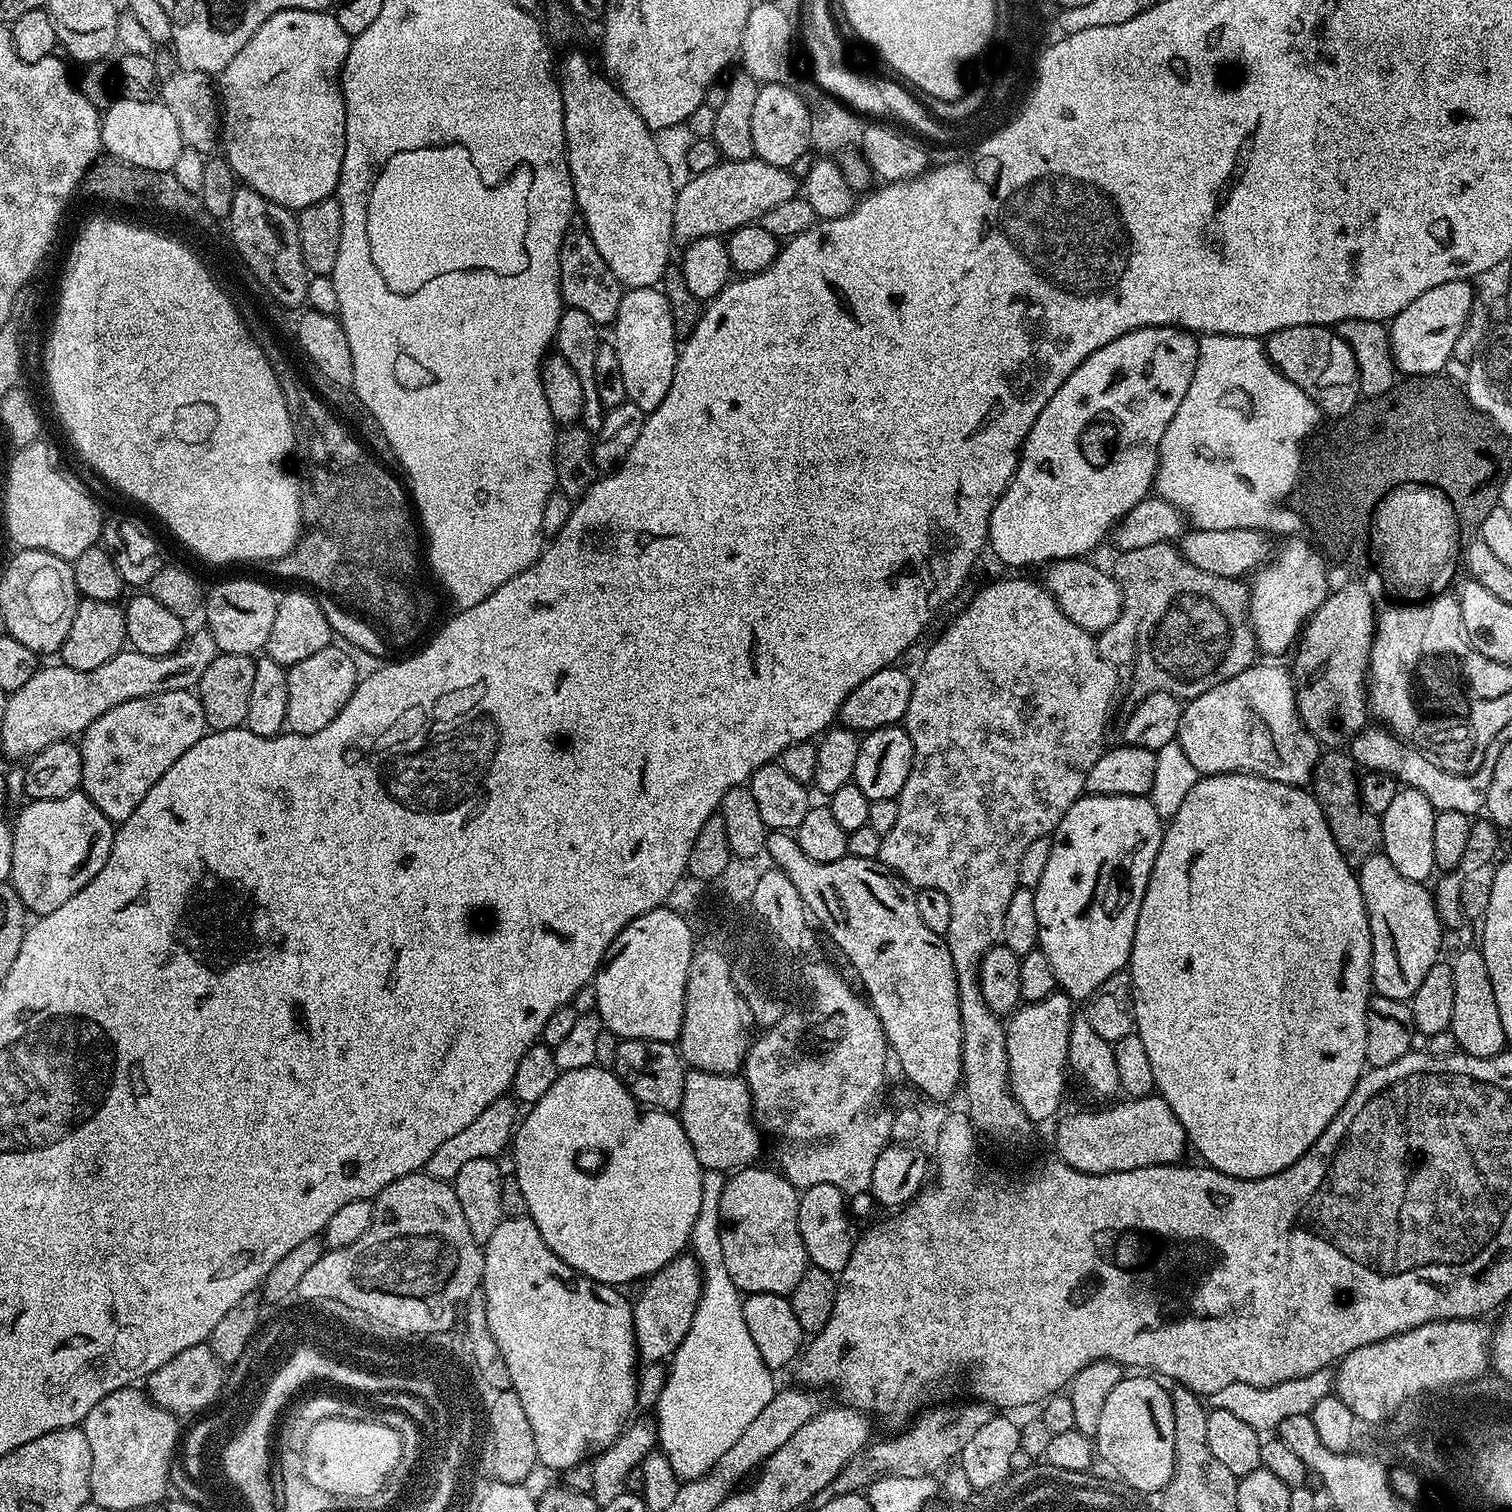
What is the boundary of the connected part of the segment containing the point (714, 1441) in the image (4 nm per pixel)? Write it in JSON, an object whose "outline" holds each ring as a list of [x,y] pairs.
{"outline":[[[704,1169],[702,1174],[702,1207],[698,1210],[698,1219],[692,1227],[690,1241],[691,1255],[696,1257],[700,1269],[704,1272],[704,1285],[698,1302],[698,1310],[694,1310],[694,1322],[690,1322],[690,1330],[686,1330],[686,1338],[682,1338],[682,1346],[670,1358],[672,1369],[664,1380],[664,1389],[656,1400],[656,1439],[659,1451],[668,1457],[674,1474],[681,1481],[697,1480],[703,1476],[716,1460],[738,1438],[742,1438],[742,1430],[766,1410],[778,1391],[778,1383],[773,1369],[762,1362],[762,1354],[758,1354],[758,1346],[754,1346],[754,1338],[750,1338],[750,1329],[744,1317],[744,1302],[739,1288],[734,1286],[730,1274],[726,1270],[726,1258],[722,1258],[722,1234],[720,1223],[720,1207],[722,1206],[722,1190],[725,1173],[718,1170]]]}

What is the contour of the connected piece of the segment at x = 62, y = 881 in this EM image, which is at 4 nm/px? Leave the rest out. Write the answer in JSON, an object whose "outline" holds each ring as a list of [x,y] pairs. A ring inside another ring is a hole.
{"outline":[[[80,790],[66,794],[66,798],[33,800],[24,805],[12,828],[14,858],[10,883],[29,913],[53,912],[62,902],[70,902],[102,870],[112,849],[114,824]]]}

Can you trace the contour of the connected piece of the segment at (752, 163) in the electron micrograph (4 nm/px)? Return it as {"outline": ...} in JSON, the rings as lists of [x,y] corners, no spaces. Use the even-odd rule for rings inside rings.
{"outline":[[[755,158],[724,160],[688,179],[692,180],[679,185],[674,202],[672,235],[681,242],[731,234],[743,224],[757,223],[766,210],[774,210],[774,206],[790,202],[798,196],[798,180],[789,169],[770,166],[770,162]]]}

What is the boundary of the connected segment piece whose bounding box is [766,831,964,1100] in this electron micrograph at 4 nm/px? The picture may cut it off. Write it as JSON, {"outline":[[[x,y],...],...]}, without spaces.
{"outline":[[[769,831],[767,838],[766,856],[772,859],[771,863],[780,871],[784,872],[790,882],[794,882],[794,886],[798,886],[798,894],[801,895],[802,902],[805,904],[807,911],[820,924],[824,924],[824,928],[828,931],[828,936],[834,943],[840,947],[840,952],[846,959],[852,963],[854,971],[860,975],[860,980],[864,983],[863,991],[866,993],[866,999],[872,1005],[872,1009],[878,1014],[878,1018],[882,1022],[882,1030],[884,1037],[888,1039],[888,1047],[891,1055],[900,1063],[900,1068],[904,1071],[904,1076],[921,1092],[924,1096],[929,1096],[932,1100],[948,1100],[952,1095],[957,1095],[958,1089],[962,1084],[962,1018],[958,1014],[958,978],[954,974],[954,962],[950,958],[950,950],[948,949],[948,941],[945,937],[934,934],[934,930],[922,923],[922,918],[918,918],[918,906],[916,905],[916,892],[912,885],[905,882],[901,876],[889,870],[885,864],[881,864],[879,859],[867,860],[866,858],[854,858],[847,855],[838,858],[838,862],[814,862],[814,858],[806,858],[806,854],[802,854],[802,850],[798,846],[795,835],[787,832]]]}

